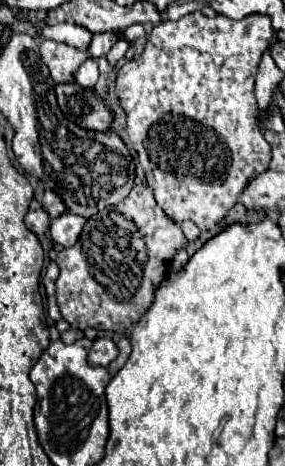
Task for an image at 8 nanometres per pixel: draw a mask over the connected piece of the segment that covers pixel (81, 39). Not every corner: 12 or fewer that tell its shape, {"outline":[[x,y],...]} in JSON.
{"outline":[[69,23],[45,25],[43,39],[67,43],[85,51],[91,33]]}

